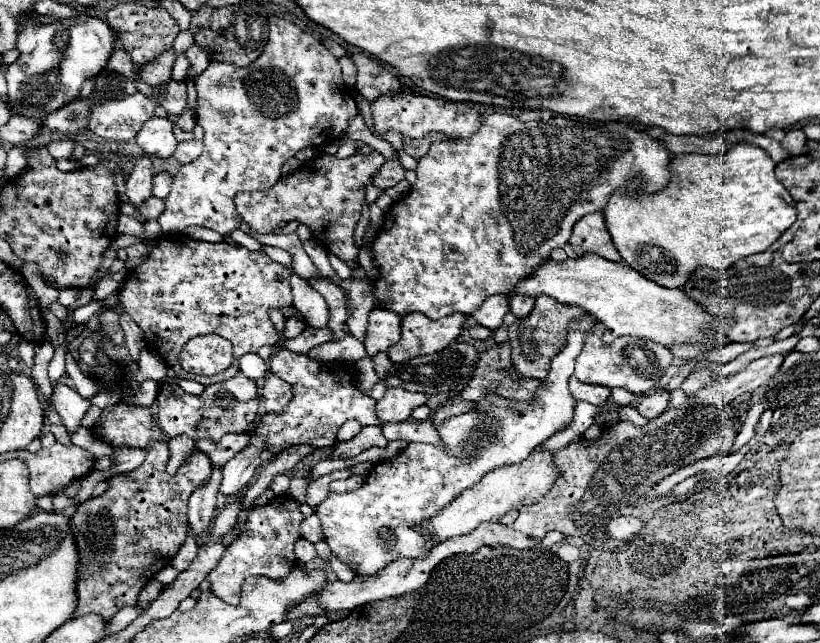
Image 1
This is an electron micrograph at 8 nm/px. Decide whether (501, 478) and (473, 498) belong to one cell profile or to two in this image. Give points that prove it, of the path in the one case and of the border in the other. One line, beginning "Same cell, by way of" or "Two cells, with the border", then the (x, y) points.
Same cell, by way of (487, 490)

